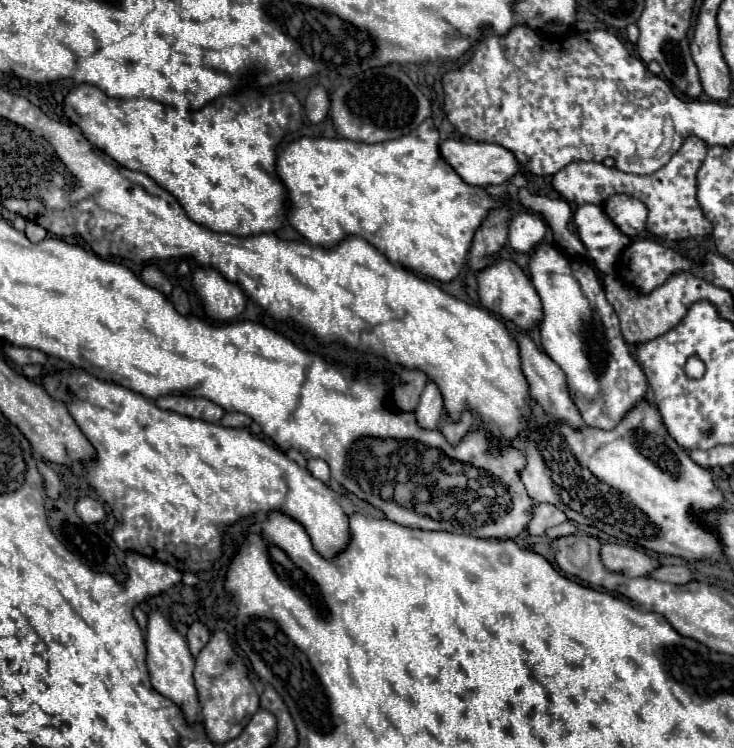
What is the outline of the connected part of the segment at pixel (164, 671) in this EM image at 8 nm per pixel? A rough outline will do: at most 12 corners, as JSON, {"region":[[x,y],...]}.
{"region":[[160,614],[146,624],[150,682],[188,722],[200,714],[194,656]]}

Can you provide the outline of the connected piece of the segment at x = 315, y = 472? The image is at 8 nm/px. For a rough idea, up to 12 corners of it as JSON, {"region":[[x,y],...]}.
{"region":[[308,460],[308,470],[322,482],[330,482],[324,460]]}

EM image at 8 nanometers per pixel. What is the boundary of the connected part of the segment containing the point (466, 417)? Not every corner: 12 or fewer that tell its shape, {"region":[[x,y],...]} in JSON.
{"region":[[466,410],[458,422],[444,422],[440,432],[456,446],[472,428]]}

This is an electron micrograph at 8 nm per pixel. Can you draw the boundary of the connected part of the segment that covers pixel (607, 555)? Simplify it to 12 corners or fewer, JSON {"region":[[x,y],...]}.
{"region":[[602,544],[600,562],[610,572],[646,576],[658,562],[644,550]]}

